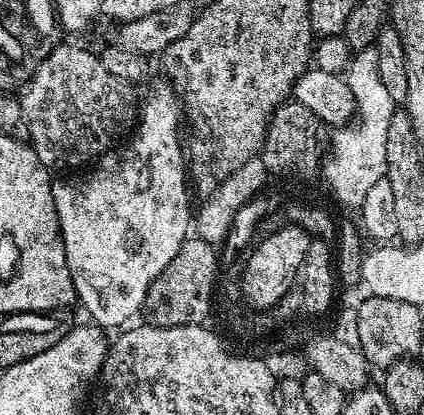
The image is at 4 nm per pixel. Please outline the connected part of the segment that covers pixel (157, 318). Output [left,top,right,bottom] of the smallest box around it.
[141,235,220,327]

